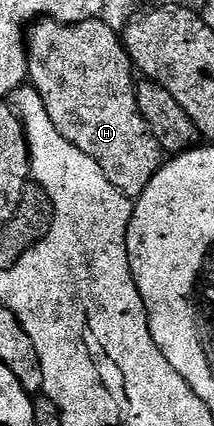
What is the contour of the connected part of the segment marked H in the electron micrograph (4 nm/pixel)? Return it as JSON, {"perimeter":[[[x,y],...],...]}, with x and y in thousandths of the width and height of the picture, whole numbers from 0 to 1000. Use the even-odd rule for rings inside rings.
{"perimeter":[[[210,42],[126,68],[121,110],[131,188],[145,204],[178,211],[196,239],[215,239],[215,268],[234,268],[234,286],[271,296],[271,315],[290,315],[308,333],[364,343],[383,362],[421,362],[421,371],[477,390],[477,408],[514,418],[523,434],[575,460],[650,465],[743,399],[757,359],[645,258],[636,204],[617,188],[626,162],[551,92],[547,68],[537,75],[486,42],[360,56],[280,56],[266,47]]]}

